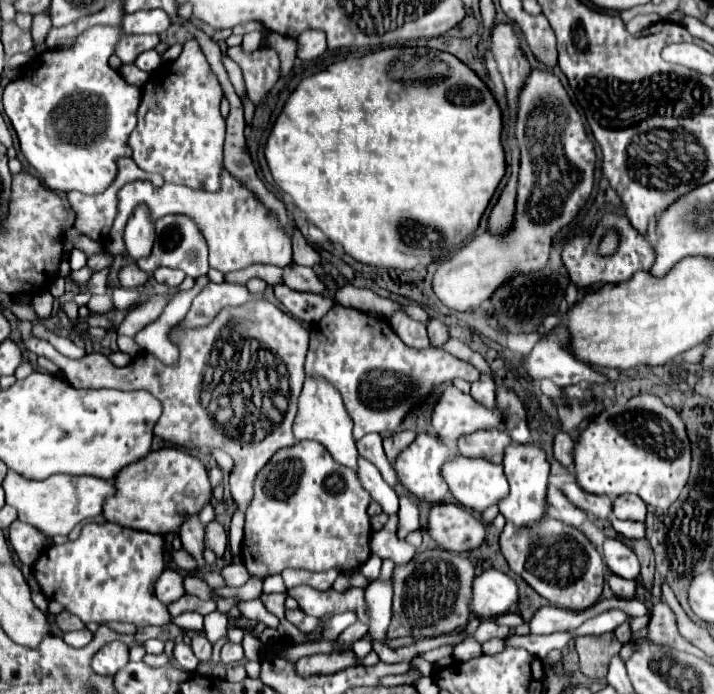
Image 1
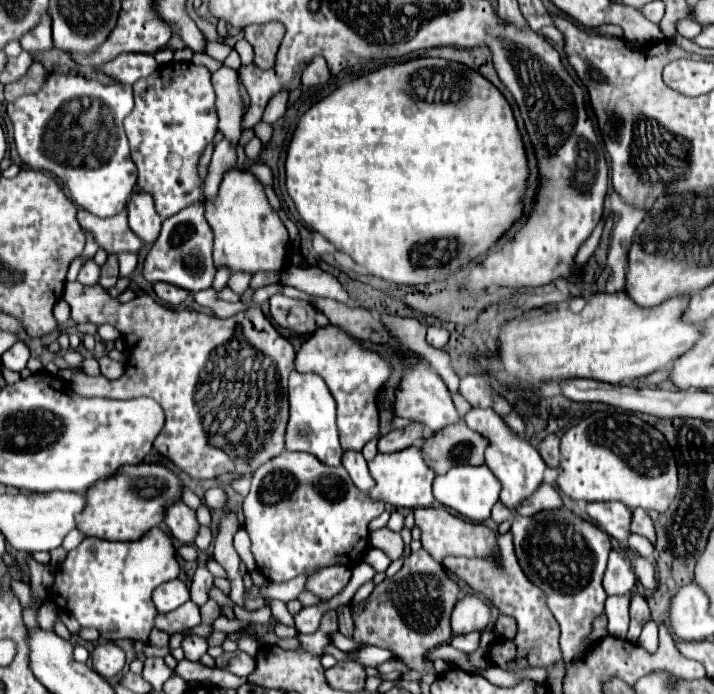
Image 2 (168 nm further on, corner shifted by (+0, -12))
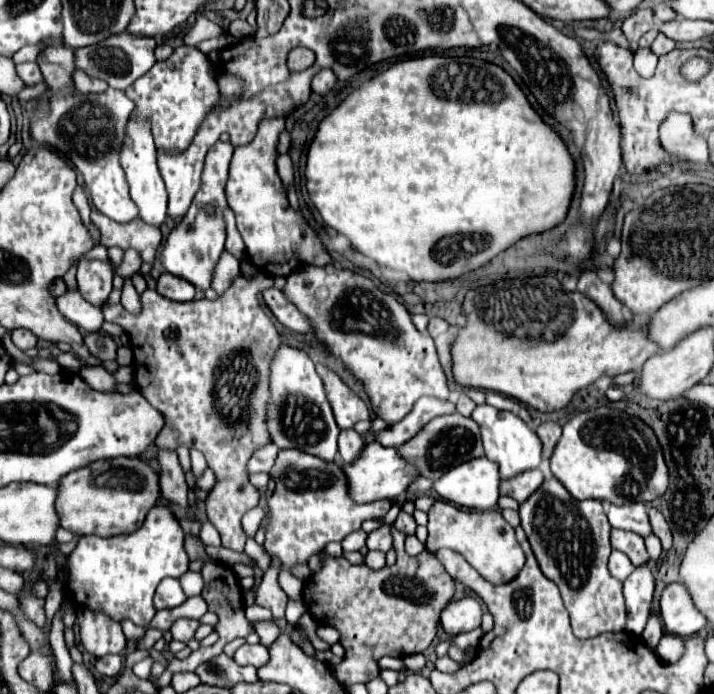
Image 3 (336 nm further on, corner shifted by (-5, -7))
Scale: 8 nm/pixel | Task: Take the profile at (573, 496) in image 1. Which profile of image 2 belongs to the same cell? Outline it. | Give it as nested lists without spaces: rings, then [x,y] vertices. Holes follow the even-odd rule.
[[[591,502],[587,506],[587,514],[593,522],[597,522],[609,536],[613,536],[619,542],[627,542],[631,530],[631,510],[621,502]]]

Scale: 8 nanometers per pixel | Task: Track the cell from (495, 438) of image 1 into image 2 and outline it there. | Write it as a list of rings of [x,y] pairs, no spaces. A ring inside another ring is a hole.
[[[465,422],[451,424],[445,432],[431,432],[423,444],[421,452],[425,452],[425,462],[435,474],[447,472],[457,464],[473,464],[479,466],[485,462],[483,452],[489,442],[473,432]]]

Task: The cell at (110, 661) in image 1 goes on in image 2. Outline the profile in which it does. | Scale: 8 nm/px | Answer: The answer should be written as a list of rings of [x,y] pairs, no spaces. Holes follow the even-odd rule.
[[[101,644],[91,654],[91,666],[103,678],[113,678],[125,668],[125,652],[117,644]]]

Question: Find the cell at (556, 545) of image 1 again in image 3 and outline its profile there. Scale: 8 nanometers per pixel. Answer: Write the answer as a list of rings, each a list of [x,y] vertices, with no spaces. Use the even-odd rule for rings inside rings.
[[[548,475],[546,483],[520,505],[518,513],[542,573],[554,581],[562,593],[574,635],[578,639],[588,639],[604,631],[622,631],[626,623],[622,583],[614,579],[606,567],[612,551],[612,527],[602,503],[574,499],[558,479]]]

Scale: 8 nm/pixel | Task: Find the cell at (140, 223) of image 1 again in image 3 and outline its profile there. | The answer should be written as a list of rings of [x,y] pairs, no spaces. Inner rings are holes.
[[[128,121],[126,129],[128,129],[128,133],[124,139],[120,161],[122,161],[122,167],[126,171],[126,179],[130,185],[130,197],[140,211],[140,219],[148,225],[160,227],[166,221],[168,195],[166,195],[166,187],[164,187],[164,181],[162,181],[158,165],[156,165],[156,147],[154,147],[154,141],[150,135],[150,127],[146,127],[146,123]]]

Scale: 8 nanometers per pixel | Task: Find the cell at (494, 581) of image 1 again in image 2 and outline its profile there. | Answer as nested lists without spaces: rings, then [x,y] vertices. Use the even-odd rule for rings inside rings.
[[[467,594],[459,600],[459,604],[453,608],[451,616],[451,630],[457,634],[469,634],[469,632],[483,632],[491,622],[491,606],[475,594]]]

